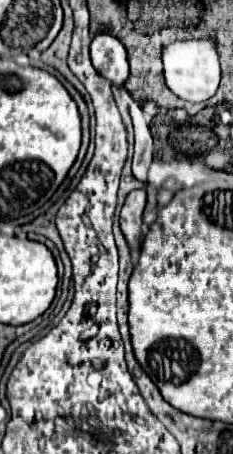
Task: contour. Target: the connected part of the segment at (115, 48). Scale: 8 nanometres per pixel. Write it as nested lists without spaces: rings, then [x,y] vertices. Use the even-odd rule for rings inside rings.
[[[98,34],[90,46],[92,64],[100,76],[108,78],[118,90],[124,88],[128,78],[128,60],[122,42],[112,34]]]

